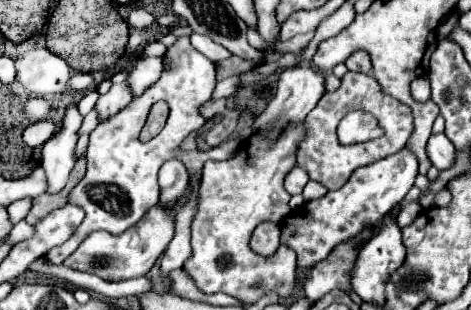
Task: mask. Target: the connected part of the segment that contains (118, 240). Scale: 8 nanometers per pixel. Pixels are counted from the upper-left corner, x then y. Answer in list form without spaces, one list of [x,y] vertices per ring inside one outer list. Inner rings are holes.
[[[186,191],[178,203],[172,207],[156,205],[152,207],[134,227],[124,231],[122,235],[110,235],[106,231],[96,231],[90,233],[82,245],[64,261],[66,267],[76,269],[76,271],[86,271],[102,277],[104,281],[122,281],[122,279],[132,279],[132,277],[142,277],[152,269],[156,259],[164,253],[168,243],[174,237],[174,225],[176,225],[176,215],[178,211],[188,203],[190,191]]]

